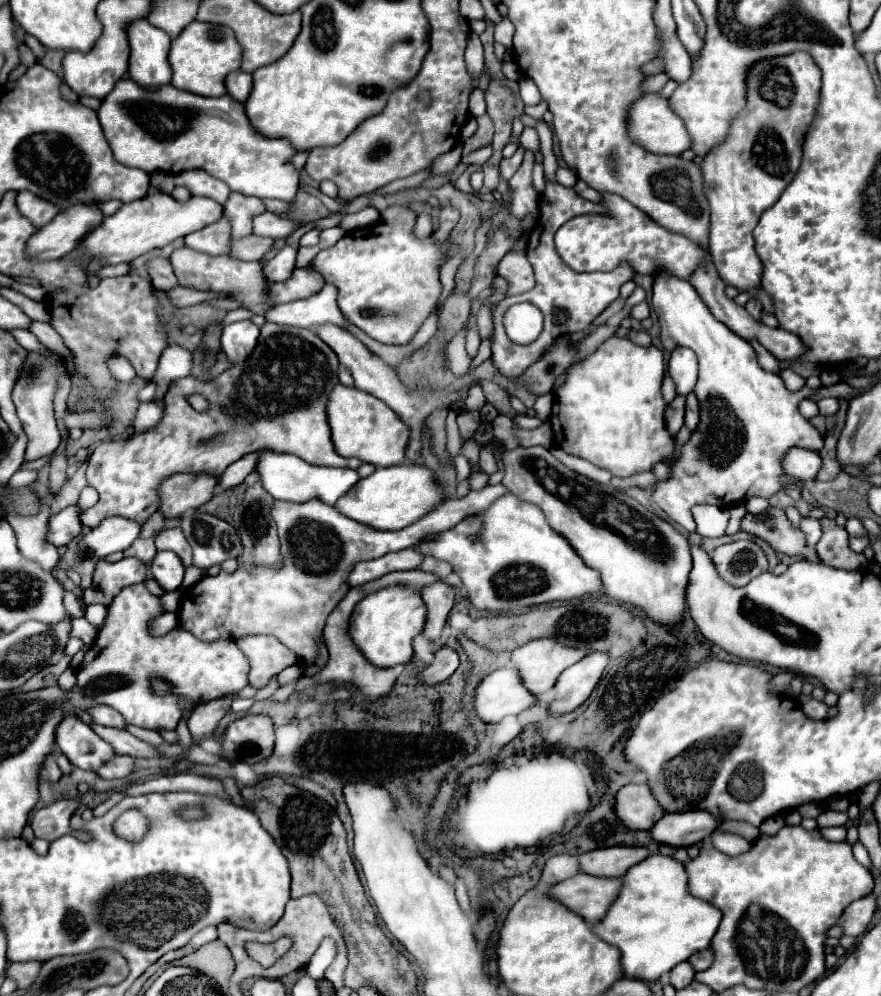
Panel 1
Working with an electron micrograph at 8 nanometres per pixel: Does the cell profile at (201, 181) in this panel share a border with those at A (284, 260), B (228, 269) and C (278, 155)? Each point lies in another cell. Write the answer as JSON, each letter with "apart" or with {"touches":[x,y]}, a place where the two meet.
{"A":"apart","B":"apart","C":{"touches":[209,174]}}

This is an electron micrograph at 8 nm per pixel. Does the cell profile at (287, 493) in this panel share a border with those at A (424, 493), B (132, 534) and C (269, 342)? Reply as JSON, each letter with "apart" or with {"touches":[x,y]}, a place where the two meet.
{"A":{"touches":[345,493]},"B":"apart","C":{"touches":[297,456]}}

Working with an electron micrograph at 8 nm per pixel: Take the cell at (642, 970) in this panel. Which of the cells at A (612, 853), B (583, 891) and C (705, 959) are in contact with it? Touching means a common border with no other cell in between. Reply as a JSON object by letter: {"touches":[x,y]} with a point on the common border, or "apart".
{"A":{"touches":[635,864]},"B":{"touches":[610,904]},"C":{"touches":[696,952]}}

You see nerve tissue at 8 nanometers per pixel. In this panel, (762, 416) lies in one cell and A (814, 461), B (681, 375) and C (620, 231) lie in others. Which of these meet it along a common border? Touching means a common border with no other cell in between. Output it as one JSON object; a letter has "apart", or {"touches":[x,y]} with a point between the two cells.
{"A":{"touches":[790,448]},"B":{"touches":[696,359]},"C":{"touches":[670,272]}}

